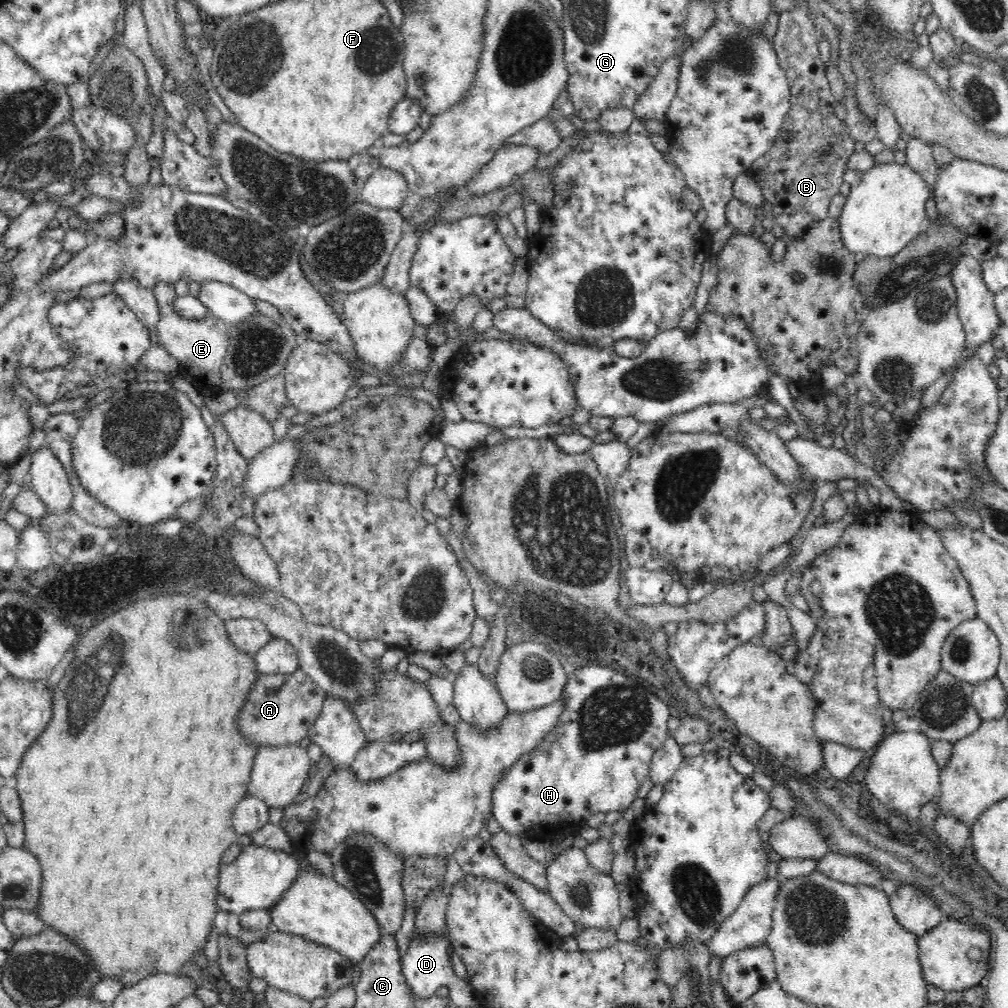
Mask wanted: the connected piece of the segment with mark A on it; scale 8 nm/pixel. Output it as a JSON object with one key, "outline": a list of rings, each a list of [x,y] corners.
{"outline":[[[302,669],[292,674],[260,673],[254,681],[254,688],[238,714],[238,729],[246,742],[263,746],[288,746],[299,744],[308,737],[309,731],[321,714],[327,691],[316,683]]]}

